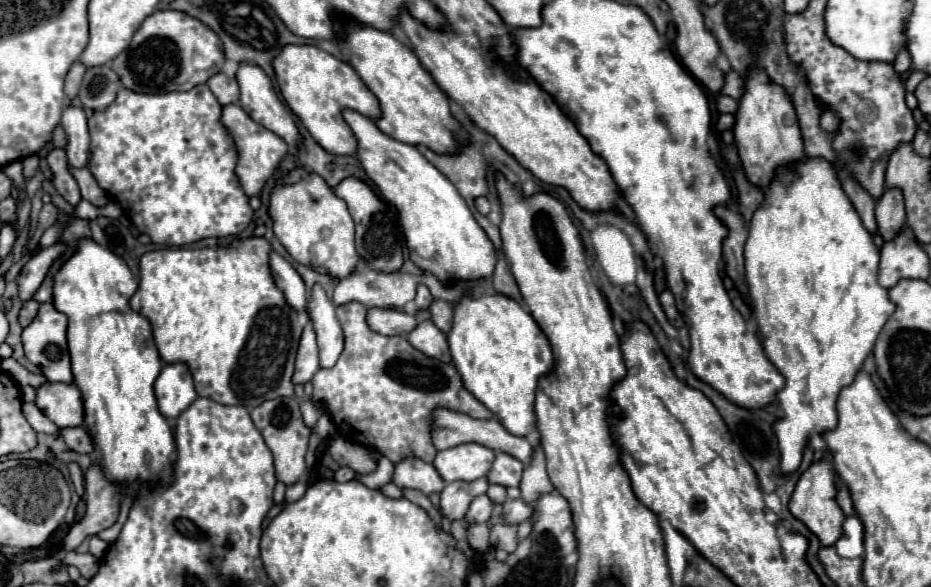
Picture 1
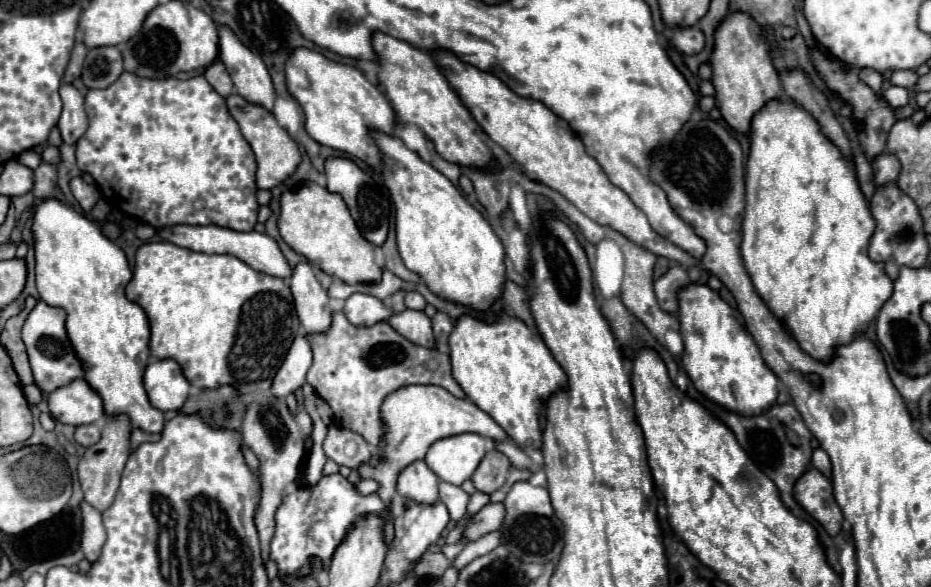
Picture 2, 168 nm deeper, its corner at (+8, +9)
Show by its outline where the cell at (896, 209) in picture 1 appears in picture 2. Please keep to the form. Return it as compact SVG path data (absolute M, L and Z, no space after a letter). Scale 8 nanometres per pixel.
M880 154L872 160L872 182L874 186L886 186L886 184L894 184L898 180L898 172L900 172L900 162L896 156L892 154Z

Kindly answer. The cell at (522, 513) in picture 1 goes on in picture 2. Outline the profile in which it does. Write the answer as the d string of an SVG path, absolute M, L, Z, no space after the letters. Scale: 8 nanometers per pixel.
M490 502L490 504L486 504L486 508L482 508L472 518L470 526L466 528L466 536L470 540L476 540L482 534L488 534L492 530L500 530L504 516L506 516L506 506L502 502Z

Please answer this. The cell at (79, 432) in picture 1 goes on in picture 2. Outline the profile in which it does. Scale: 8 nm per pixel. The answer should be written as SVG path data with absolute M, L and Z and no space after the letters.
M94 422L94 424L84 424L84 426L76 426L74 440L76 440L80 446L88 448L88 446L92 446L92 444L96 444L96 442L100 440L100 434L102 434L102 430L100 430L100 424L98 424L98 422Z

